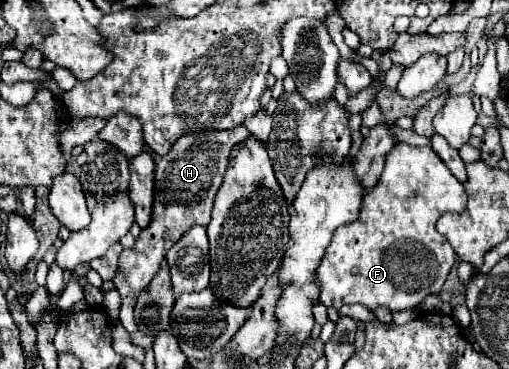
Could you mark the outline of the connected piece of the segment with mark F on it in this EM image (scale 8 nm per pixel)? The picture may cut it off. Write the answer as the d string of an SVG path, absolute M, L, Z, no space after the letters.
M395 144L385 156L385 170L379 178L379 184L363 196L357 222L353 222L353 226L339 228L327 246L325 262L321 262L321 270L317 270L317 278L321 278L321 304L335 310L345 304L363 304L369 310L377 306L403 310L417 308L429 294L439 294L457 256L447 238L435 230L435 224L445 212L461 212L465 202L467 194L463 184L451 174L431 146L413 148L409 144Z

